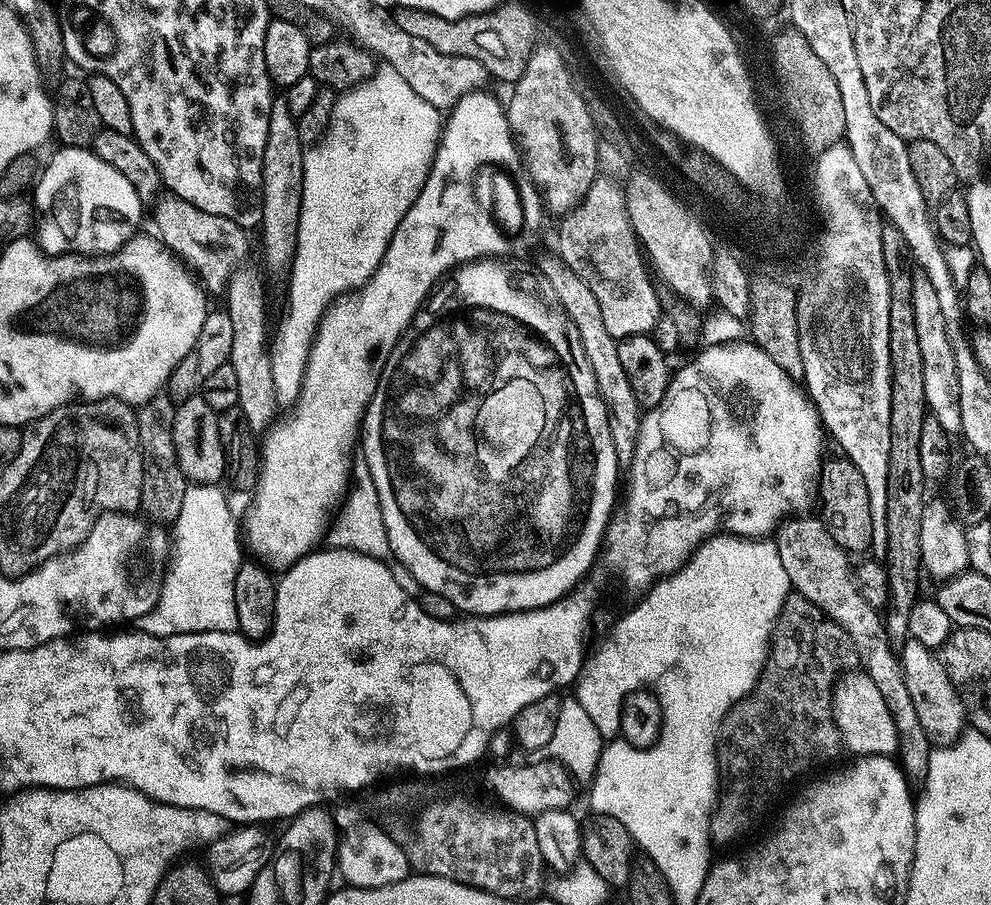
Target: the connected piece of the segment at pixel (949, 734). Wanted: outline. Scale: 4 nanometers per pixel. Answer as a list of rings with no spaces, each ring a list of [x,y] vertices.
[[[911,638],[905,639],[903,644],[904,649],[901,647],[898,655],[906,678],[906,690],[910,690],[910,702],[914,702],[918,722],[922,722],[922,730],[928,736],[929,744],[938,748],[950,746],[966,731],[964,699],[958,694],[954,682],[950,682],[950,674],[946,674],[944,664],[933,649]]]

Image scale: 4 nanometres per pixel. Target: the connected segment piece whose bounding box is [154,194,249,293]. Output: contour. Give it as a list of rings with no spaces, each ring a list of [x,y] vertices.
[[[175,194],[165,197],[156,208],[155,235],[177,260],[195,273],[208,292],[223,293],[233,272],[247,261],[244,259],[248,256],[249,233],[242,226],[230,222],[230,218],[206,214],[198,210],[198,206],[190,206],[190,202],[179,200]]]

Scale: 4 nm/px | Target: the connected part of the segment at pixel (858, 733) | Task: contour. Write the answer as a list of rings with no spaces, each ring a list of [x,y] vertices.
[[[858,672],[854,676],[847,676],[839,681],[832,697],[834,716],[843,747],[847,751],[849,748],[850,751],[856,752],[852,754],[857,757],[892,756],[900,747],[900,734],[890,706],[886,706],[886,698],[882,698],[878,686],[874,686],[868,675]]]

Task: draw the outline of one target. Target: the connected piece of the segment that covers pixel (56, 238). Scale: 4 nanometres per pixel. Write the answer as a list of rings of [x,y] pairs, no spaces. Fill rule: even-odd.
[[[57,147],[57,152],[48,160],[48,165],[39,169],[31,189],[31,203],[34,205],[34,240],[45,256],[71,256],[79,254],[89,258],[106,256],[118,252],[126,242],[141,231],[140,215],[143,214],[142,197],[130,186],[130,181],[118,174],[110,162],[98,158],[95,152],[88,148]]]

